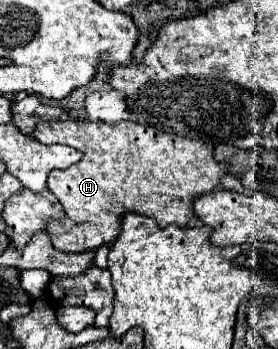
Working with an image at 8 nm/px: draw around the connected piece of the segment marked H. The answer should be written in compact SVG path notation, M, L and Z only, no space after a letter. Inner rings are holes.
M53 121L53 123L39 123L37 125L37 131L33 133L33 137L41 143L61 143L61 145L69 145L69 147L75 147L77 151L83 153L83 159L79 163L75 163L73 167L65 169L65 171L51 171L49 173L49 179L47 179L47 189L61 201L65 213L67 213L67 219L63 223L49 223L47 227L47 235L51 237L51 243L55 249L59 251L65 251L65 253L81 253L81 251L87 251L87 249L99 249L101 245L105 243L111 243L117 239L119 231L121 231L121 215L123 213L139 213L139 215L145 215L145 217L151 217L157 221L159 227L165 227L165 225L179 225L181 229L189 229L189 221L195 217L195 211L193 211L193 203L197 197L201 197L203 193L211 193L213 189L217 189L217 185L221 183L221 179L229 173L231 165L229 163L223 163L223 161L217 161L215 159L215 147L211 147L211 143L205 143L203 139L189 139L189 137L181 137L181 135L175 135L175 133L163 133L159 131L157 127L151 127L151 125L139 125L139 123L133 123L133 121L121 121L121 123L115 123L115 125L101 125L101 123L95 123L95 121Z

